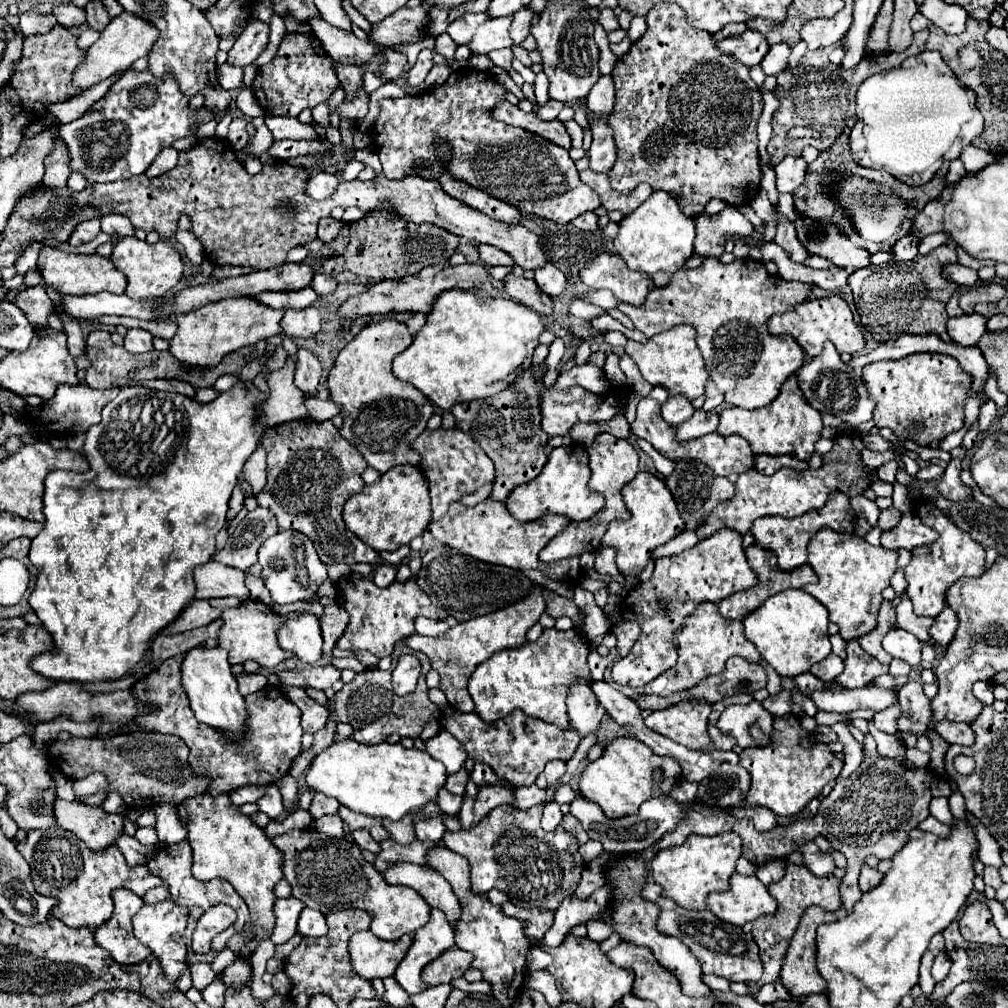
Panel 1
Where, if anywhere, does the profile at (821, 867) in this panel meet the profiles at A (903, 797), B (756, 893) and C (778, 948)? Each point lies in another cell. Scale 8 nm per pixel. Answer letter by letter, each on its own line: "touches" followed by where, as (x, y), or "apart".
A: touches (804, 843)
B: apart
C: touches (814, 873)

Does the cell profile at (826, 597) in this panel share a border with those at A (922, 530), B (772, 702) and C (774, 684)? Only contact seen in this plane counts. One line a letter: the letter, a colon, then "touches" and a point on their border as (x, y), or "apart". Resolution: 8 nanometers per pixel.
A: touches (890, 548)
B: apart
C: apart

